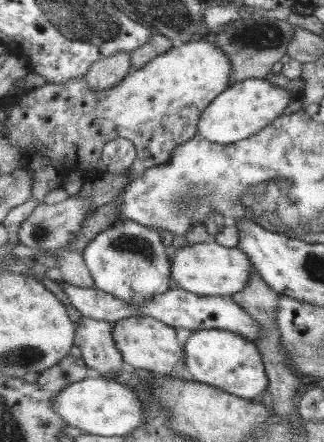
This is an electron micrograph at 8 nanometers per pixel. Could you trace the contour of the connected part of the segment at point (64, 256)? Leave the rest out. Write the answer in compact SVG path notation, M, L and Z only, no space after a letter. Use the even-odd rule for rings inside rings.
M60 250L54 257L58 261L58 269L60 269L64 283L75 285L79 288L94 288L90 271L84 262L81 251L76 250Z

